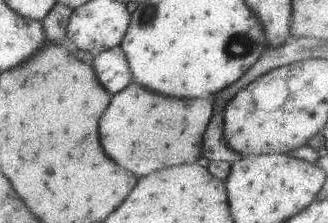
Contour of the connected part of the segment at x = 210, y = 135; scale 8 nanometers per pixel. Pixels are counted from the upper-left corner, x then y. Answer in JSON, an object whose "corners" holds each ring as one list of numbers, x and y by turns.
{"corners":[[222,113,212,114,206,130,204,130,204,138,202,138,202,162,224,161,232,164,238,160,240,156,237,152,231,151,222,138]]}

